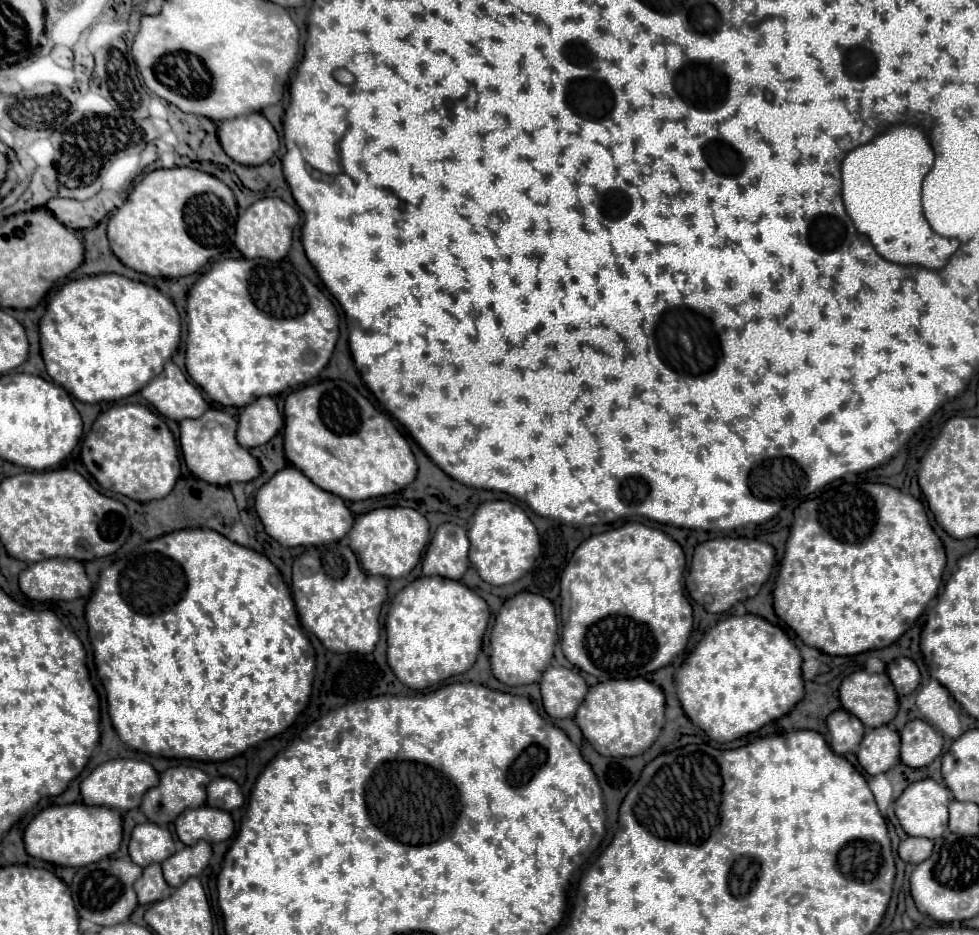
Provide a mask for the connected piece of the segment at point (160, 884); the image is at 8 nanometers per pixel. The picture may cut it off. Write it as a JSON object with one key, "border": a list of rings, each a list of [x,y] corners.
{"border":[[[151,864],[149,868],[143,870],[141,878],[135,882],[135,892],[137,892],[139,904],[151,904],[171,894],[171,886],[163,878],[161,864]]]}

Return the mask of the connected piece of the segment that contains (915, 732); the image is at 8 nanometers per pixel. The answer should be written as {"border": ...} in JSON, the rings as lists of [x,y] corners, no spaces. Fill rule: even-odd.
{"border":[[[911,720],[901,730],[901,762],[909,768],[931,764],[943,750],[943,738],[923,720]]]}

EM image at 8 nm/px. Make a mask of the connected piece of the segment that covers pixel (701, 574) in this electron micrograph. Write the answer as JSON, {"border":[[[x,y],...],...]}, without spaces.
{"border":[[[713,538],[693,552],[685,586],[695,602],[707,612],[727,612],[735,602],[755,596],[767,582],[775,564],[775,548],[751,538]]]}

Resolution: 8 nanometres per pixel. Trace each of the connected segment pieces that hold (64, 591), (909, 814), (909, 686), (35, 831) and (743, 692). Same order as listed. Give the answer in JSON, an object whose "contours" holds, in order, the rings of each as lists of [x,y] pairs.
{"contours":[[[[51,558],[31,564],[19,574],[19,588],[31,600],[75,600],[91,596],[91,582],[83,562]]],[[[931,780],[909,784],[895,802],[895,814],[909,836],[937,840],[949,824],[949,790]]],[[[905,656],[893,660],[887,666],[887,676],[893,680],[895,692],[899,696],[907,696],[907,694],[915,692],[919,682],[921,682],[921,674],[919,674],[915,662],[911,658],[905,658]]],[[[74,803],[51,805],[39,812],[25,828],[25,848],[31,856],[57,866],[85,866],[103,860],[119,850],[123,838],[123,818],[113,808]]],[[[729,616],[717,622],[675,674],[687,718],[711,740],[731,742],[785,716],[803,698],[801,654],[789,636],[761,616]]]]}

